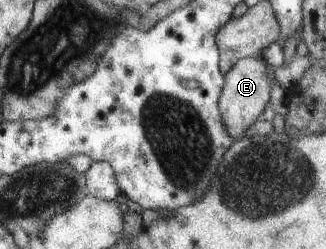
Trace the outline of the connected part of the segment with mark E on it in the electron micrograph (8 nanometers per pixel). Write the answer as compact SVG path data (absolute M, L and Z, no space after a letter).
M241 58L225 74L226 85L223 86L223 91L218 97L218 110L221 112L227 134L237 138L241 137L251 126L251 122L255 122L259 118L259 114L263 112L263 108L269 100L269 80L267 80L265 62L259 58Z

